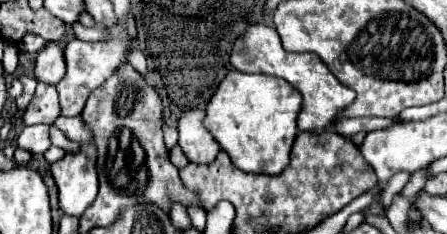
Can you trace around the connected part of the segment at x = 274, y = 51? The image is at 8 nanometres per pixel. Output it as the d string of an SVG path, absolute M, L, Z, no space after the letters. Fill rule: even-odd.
M251 24L233 44L231 66L239 72L259 72L271 74L293 84L303 96L303 106L297 116L299 130L321 130L329 128L335 118L339 118L341 110L355 100L355 92L337 82L337 78L329 72L329 68L321 62L321 58L313 52L287 52L281 46L281 38L277 30L269 24Z

